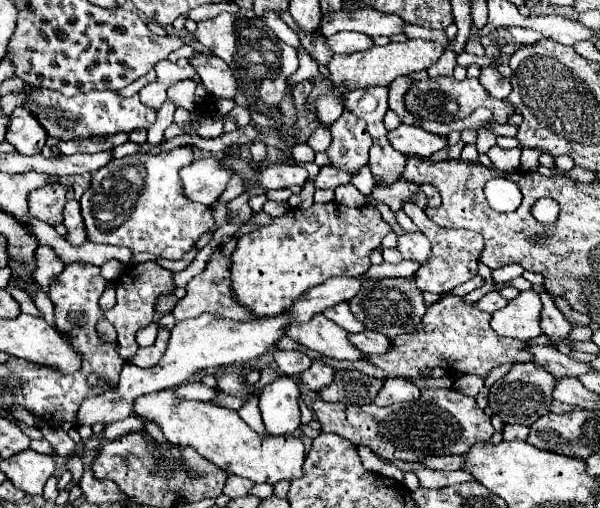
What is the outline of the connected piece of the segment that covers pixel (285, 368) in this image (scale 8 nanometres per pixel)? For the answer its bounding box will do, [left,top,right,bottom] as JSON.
[274,351,310,375]

